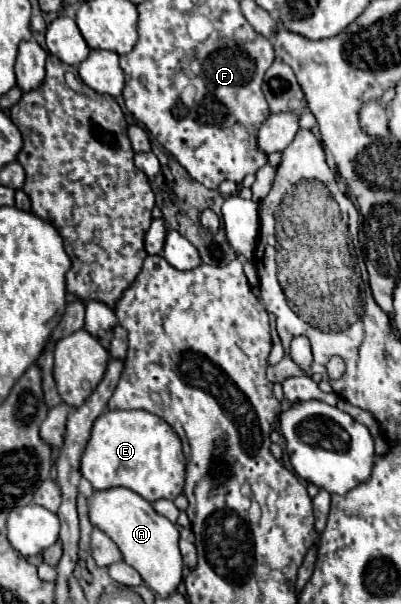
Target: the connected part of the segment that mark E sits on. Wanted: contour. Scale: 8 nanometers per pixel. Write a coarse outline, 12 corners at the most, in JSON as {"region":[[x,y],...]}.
{"region":[[146,410],[98,416],[80,460],[94,490],[182,494],[180,438]]}

